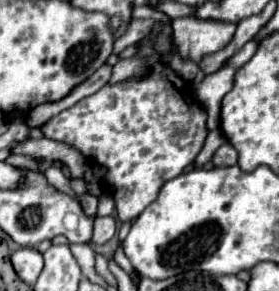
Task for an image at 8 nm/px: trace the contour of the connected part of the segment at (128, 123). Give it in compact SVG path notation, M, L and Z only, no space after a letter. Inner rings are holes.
M155 23L139 41L137 51L137 57L147 61L151 73L115 85L107 83L97 93L83 97L39 127L43 137L71 145L81 151L87 161L105 169L101 185L113 197L119 221L137 219L139 213L155 201L163 183L181 175L185 167L193 163L209 133L207 111L191 95L191 83L181 79L155 49L155 39L161 33L169 37L171 53L177 55L171 25Z

